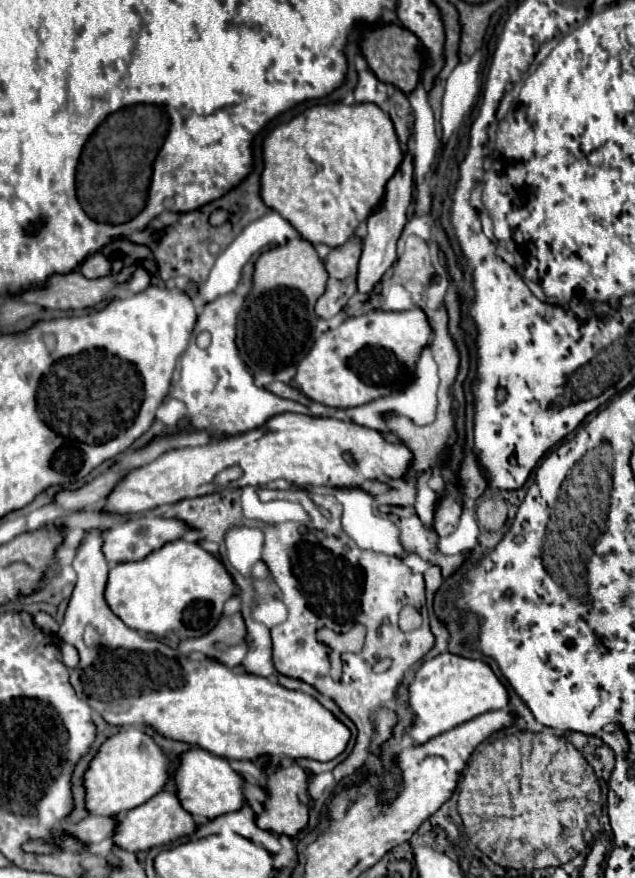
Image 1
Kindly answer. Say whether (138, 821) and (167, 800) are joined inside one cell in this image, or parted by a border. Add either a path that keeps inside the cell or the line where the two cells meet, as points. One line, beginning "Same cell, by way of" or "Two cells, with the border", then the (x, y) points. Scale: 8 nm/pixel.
Same cell, by way of (153, 817)

